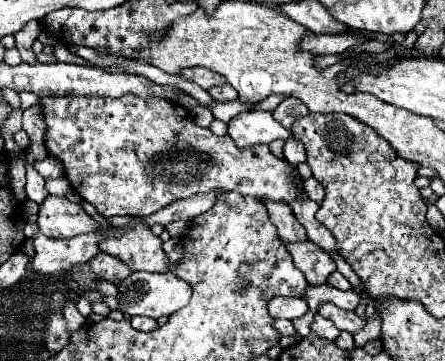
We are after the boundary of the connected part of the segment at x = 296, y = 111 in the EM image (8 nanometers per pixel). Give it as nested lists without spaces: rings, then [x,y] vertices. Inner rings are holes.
[[[288,97],[288,99],[284,99],[284,101],[274,109],[274,119],[276,119],[278,123],[282,123],[286,129],[292,129],[294,121],[300,119],[300,117],[304,117],[304,115],[308,115],[308,113],[310,113],[310,111],[306,109],[306,105],[304,105],[300,99]]]

